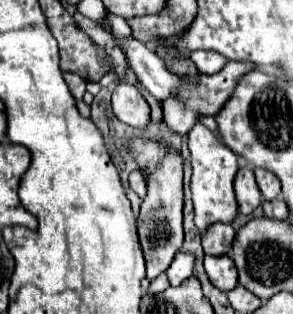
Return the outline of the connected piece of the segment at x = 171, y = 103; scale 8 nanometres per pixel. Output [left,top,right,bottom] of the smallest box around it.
[162,61,260,131]

